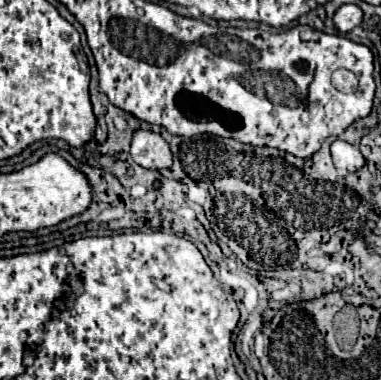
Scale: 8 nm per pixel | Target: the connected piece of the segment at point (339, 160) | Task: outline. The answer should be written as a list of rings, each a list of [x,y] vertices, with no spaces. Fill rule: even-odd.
[[[336,140],[332,144],[332,160],[334,166],[338,170],[346,170],[346,172],[358,172],[364,166],[364,156],[360,154],[358,146],[348,144],[344,140]]]

